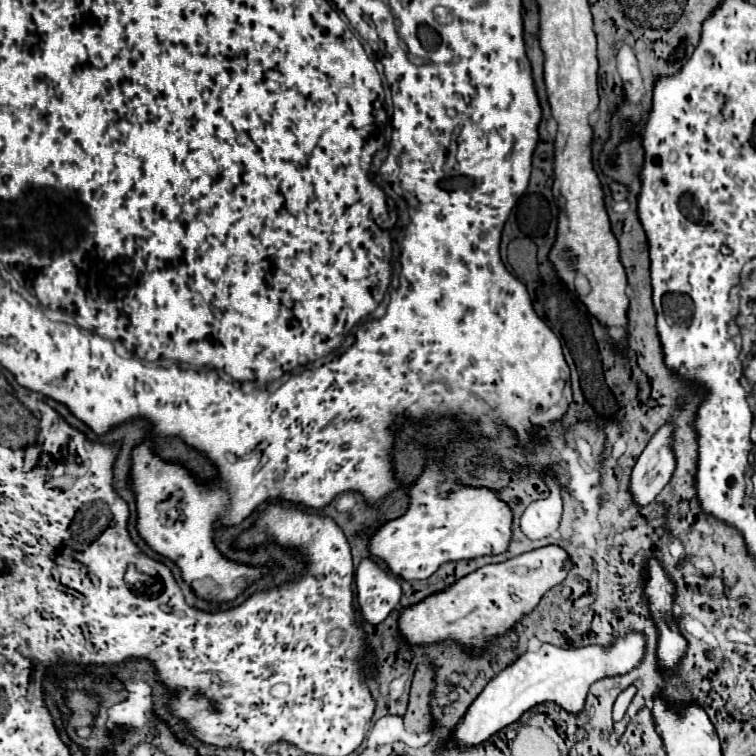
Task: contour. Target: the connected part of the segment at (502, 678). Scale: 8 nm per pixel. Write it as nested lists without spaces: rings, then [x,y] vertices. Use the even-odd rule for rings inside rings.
[[[630,632],[624,638],[618,638],[614,646],[584,646],[584,648],[560,648],[554,644],[542,644],[536,652],[524,652],[514,664],[504,668],[498,676],[494,676],[480,696],[470,704],[466,714],[448,734],[444,748],[470,748],[480,746],[498,730],[516,722],[526,710],[542,702],[554,702],[566,712],[578,716],[584,710],[586,696],[590,686],[604,678],[626,674],[642,662],[644,656],[644,636]]]

